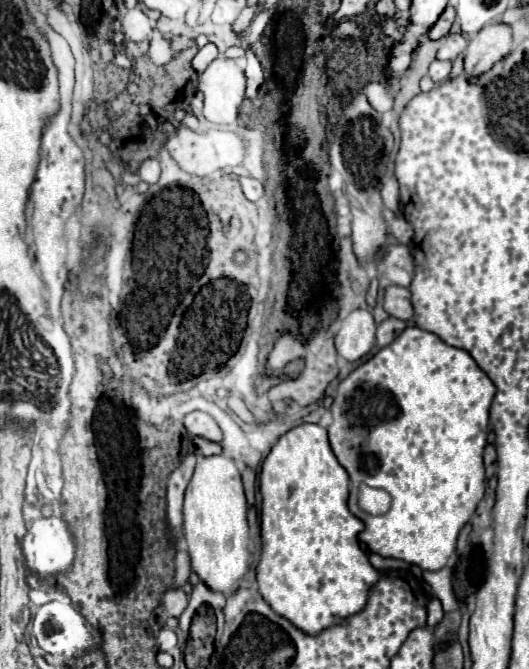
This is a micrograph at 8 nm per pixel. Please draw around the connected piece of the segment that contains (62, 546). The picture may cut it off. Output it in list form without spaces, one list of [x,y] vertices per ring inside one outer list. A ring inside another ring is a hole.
[[[58,510],[50,516],[38,518],[32,524],[32,528],[26,532],[26,536],[22,540],[22,554],[24,554],[26,568],[38,576],[56,576],[56,574],[64,574],[72,568],[72,562],[76,556],[76,542],[74,542],[72,530],[68,528],[68,524],[64,522],[64,518]]]

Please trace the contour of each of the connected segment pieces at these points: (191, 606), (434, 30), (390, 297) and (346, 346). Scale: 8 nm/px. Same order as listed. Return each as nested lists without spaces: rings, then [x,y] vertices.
[[[198,582],[192,590],[192,596],[190,596],[190,602],[188,602],[188,608],[186,608],[186,614],[194,614],[200,606],[210,606],[216,614],[216,610],[222,610],[224,608],[224,602],[226,598],[218,592],[212,592],[210,588],[206,588],[202,582]]]
[[[446,6],[446,10],[444,10],[444,12],[440,14],[440,18],[436,20],[436,24],[428,30],[428,38],[430,38],[430,40],[438,40],[438,38],[446,36],[448,30],[450,30],[450,26],[452,26],[452,22],[454,22],[454,8]]]
[[[386,286],[386,296],[384,296],[384,310],[400,320],[410,320],[414,316],[414,306],[410,300],[410,290],[402,286]]]
[[[354,310],[346,320],[342,320],[334,342],[338,354],[348,362],[366,356],[376,342],[376,322],[370,310]]]

